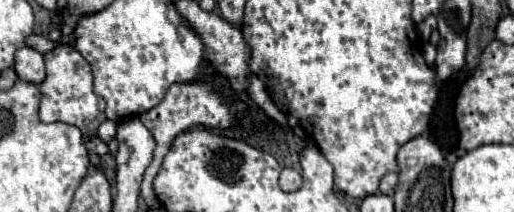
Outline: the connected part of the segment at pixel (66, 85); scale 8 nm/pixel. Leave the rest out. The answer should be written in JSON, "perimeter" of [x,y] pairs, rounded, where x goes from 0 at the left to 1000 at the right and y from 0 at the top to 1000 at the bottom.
{"perimeter":[[[134,212],[107,222],[103,241],[88,250],[88,316],[91,363],[76,401],[80,429],[80,514],[76,561],[84,580],[134,580],[158,608],[161,637],[189,627],[189,599],[204,571],[204,467],[181,439],[181,354],[173,297]]]}

